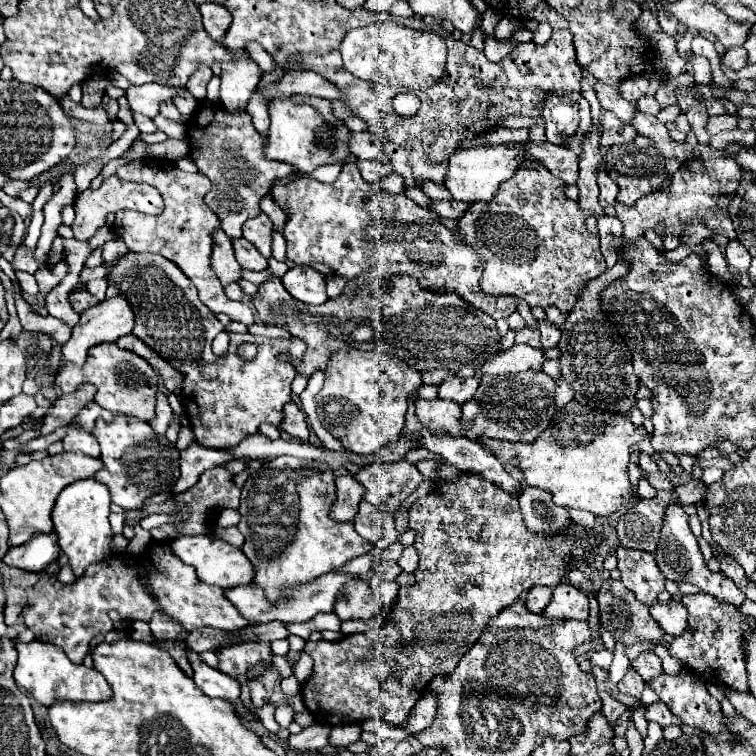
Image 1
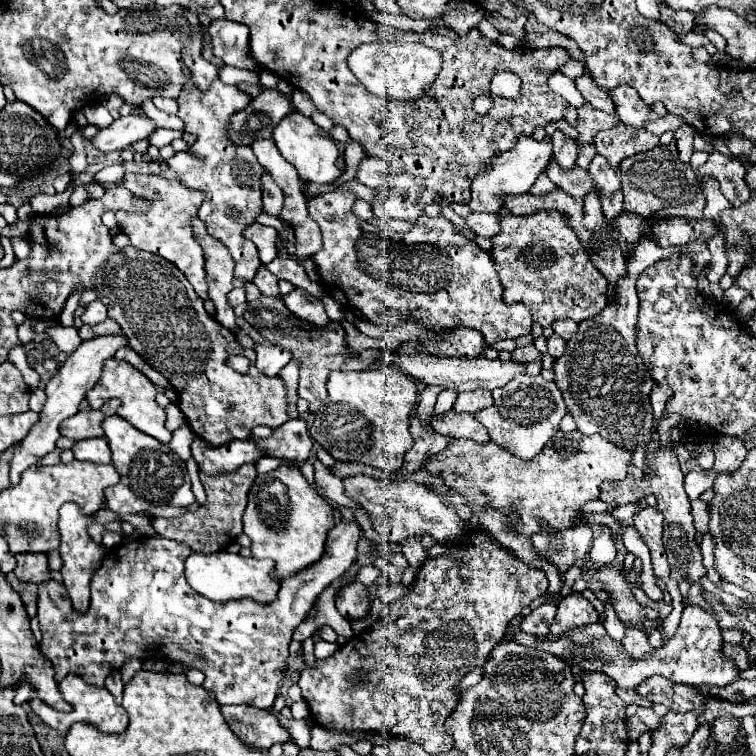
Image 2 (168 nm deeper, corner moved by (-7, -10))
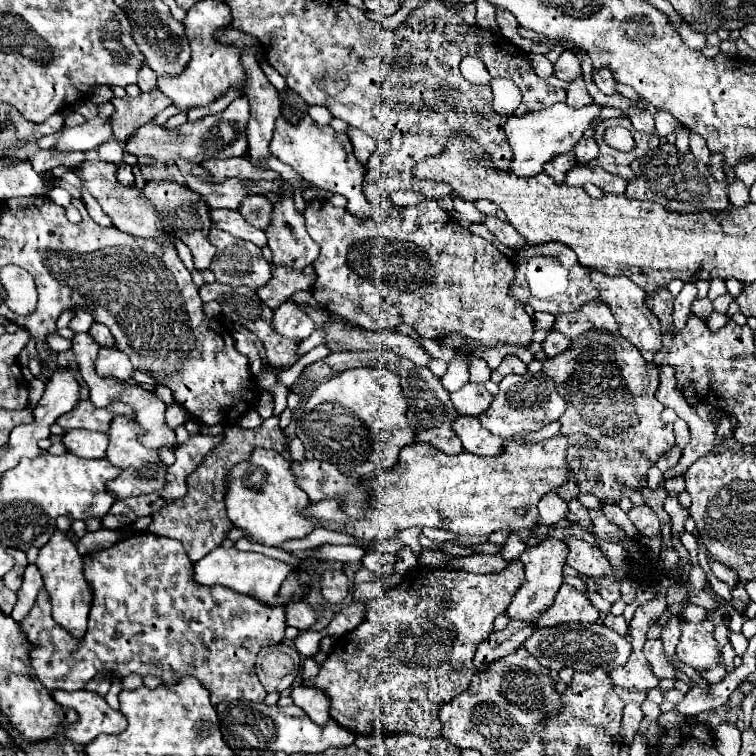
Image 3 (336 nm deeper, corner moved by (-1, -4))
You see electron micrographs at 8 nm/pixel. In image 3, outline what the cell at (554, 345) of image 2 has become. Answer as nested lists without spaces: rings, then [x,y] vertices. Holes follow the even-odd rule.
[[[551,332],[547,336],[547,340],[543,342],[543,352],[547,354],[547,358],[553,358],[553,356],[565,352],[569,346],[571,346],[571,340],[567,336],[563,336],[559,332]]]

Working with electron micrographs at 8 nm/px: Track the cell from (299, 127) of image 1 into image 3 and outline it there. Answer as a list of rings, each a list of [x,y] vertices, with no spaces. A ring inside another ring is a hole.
[[[303,114],[299,122],[291,124],[285,118],[277,118],[273,138],[269,144],[269,152],[277,156],[281,162],[289,164],[303,180],[309,184],[341,194],[347,198],[347,212],[351,212],[357,218],[369,218],[375,212],[375,206],[369,204],[369,198],[363,192],[363,176],[365,166],[361,166],[359,160],[353,156],[353,146],[347,138],[347,134],[335,132],[331,126],[321,126],[311,120],[309,114]]]

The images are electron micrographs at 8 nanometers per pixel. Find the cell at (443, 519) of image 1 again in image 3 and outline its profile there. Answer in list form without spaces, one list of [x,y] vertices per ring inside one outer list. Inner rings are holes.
[[[519,560],[509,562],[509,566],[499,574],[471,574],[465,570],[461,572],[425,566],[415,568],[403,578],[399,586],[367,604],[367,618],[351,634],[347,632],[339,636],[329,656],[325,652],[315,654],[314,659],[321,670],[315,678],[303,682],[305,686],[313,688],[293,688],[293,702],[303,708],[315,724],[323,726],[329,718],[333,718],[337,724],[351,730],[353,734],[389,736],[409,732],[419,738],[441,736],[441,722],[437,716],[441,704],[453,700],[453,696],[461,694],[469,686],[469,680],[475,674],[473,654],[477,644],[493,632],[493,620],[501,612],[505,612],[523,580],[525,572]],[[317,688],[325,690],[331,696],[331,716],[329,696],[325,696],[325,692],[317,692]],[[377,702],[379,706],[385,704],[385,708],[375,708]]]

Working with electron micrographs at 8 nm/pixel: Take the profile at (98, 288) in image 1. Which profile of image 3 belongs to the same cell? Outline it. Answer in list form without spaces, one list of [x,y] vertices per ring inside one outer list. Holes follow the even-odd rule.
[[[77,310],[75,316],[73,316],[73,320],[69,322],[69,328],[71,328],[75,334],[77,334],[77,332],[87,332],[93,322],[95,322],[95,320],[93,320],[93,316],[91,316],[87,310]]]

